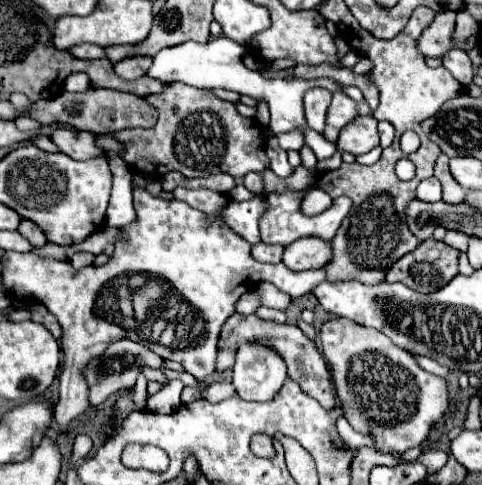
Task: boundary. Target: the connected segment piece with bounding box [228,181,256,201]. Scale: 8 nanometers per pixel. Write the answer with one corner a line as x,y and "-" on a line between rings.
238,181
238,185
228,193
228,197
230,197
232,201
248,201
248,199
254,199
256,195
254,195
252,191
248,191
248,189
242,185
242,181

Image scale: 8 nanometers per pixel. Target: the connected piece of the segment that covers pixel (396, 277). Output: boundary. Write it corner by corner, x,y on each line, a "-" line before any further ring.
428,239
398,259
390,267
386,281
400,281
414,291
430,293
444,287
454,275
458,275
458,249
444,241

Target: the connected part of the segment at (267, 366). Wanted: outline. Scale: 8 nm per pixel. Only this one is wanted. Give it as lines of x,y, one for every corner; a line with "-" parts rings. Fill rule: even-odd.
242,343
234,363
234,387
246,401
272,399
286,379
286,363
262,343

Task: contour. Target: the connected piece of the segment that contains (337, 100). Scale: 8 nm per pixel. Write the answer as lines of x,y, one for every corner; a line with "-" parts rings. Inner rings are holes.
334,93
332,105
328,109
328,119
326,119
326,129
324,129
324,137
330,141
338,139
338,131
350,123
354,117
358,115
358,105
356,101
352,101
350,97
342,95
342,93

